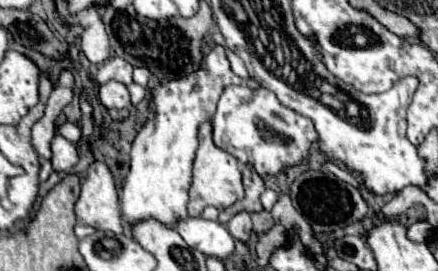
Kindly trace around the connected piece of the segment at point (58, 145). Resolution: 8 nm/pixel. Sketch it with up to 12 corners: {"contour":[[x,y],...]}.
{"contour":[[60,135],[52,139],[52,167],[70,171],[78,163],[76,145]]}

